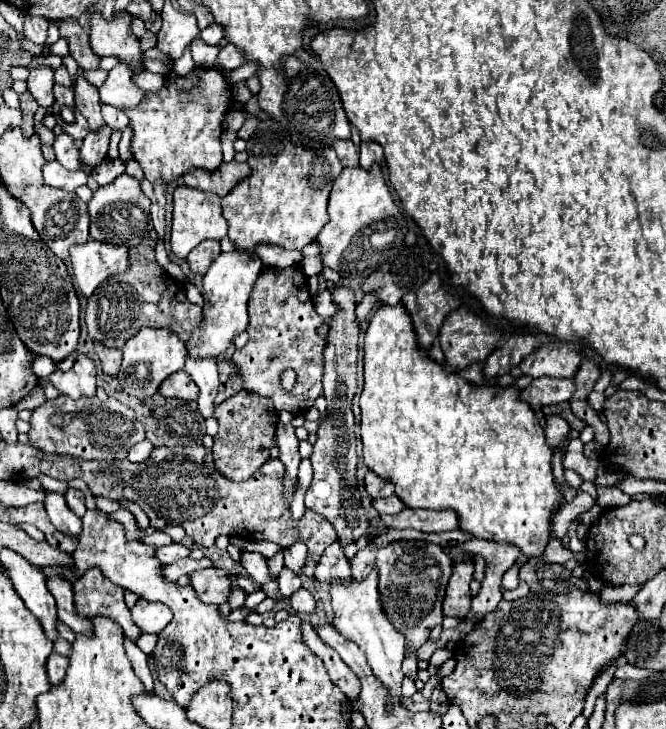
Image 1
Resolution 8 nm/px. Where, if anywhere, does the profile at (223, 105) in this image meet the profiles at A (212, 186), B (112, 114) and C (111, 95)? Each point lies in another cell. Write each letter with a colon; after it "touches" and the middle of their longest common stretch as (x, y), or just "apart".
A: touches (200, 168)
B: touches (126, 116)
C: touches (135, 104)

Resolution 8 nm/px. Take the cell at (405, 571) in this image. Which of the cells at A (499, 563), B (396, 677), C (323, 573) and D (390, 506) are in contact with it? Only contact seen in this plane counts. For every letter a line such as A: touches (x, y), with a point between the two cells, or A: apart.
A: touches (450, 557)
B: touches (382, 603)
C: touches (351, 568)
D: apart

